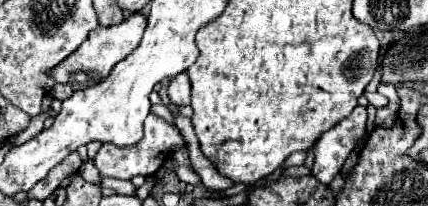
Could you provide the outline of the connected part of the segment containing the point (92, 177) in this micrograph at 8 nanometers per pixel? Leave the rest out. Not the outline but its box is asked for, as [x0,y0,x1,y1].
[79,161,101,185]

